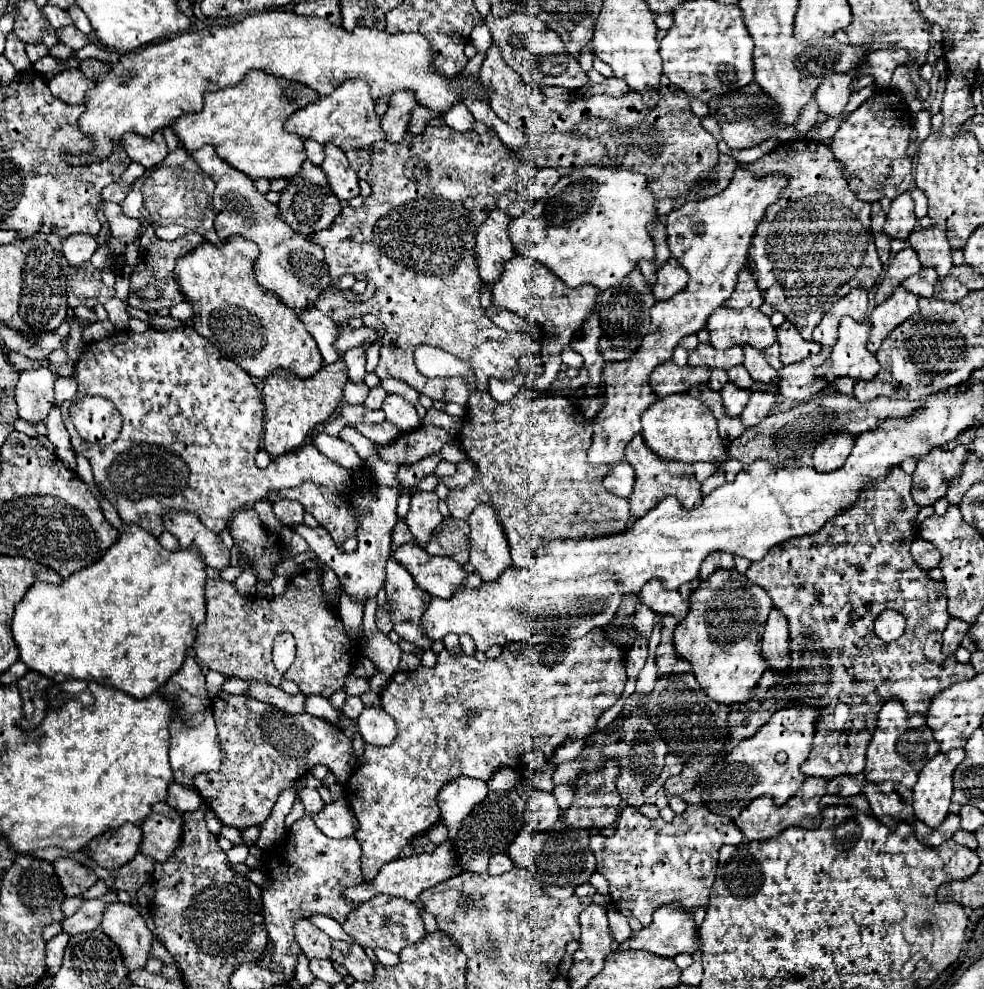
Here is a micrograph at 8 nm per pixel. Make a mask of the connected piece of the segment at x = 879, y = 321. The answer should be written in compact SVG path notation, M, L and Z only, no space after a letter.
M901 285L893 291L893 295L877 305L869 317L871 323L871 335L869 335L869 345L867 349L875 353L881 345L881 341L897 327L901 325L907 317L919 313L919 297L905 291Z

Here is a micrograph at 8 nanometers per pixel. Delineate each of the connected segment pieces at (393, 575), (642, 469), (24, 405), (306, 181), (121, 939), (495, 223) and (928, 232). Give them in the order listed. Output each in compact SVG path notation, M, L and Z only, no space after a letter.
M393 557L387 563L387 581L385 581L385 587L387 587L387 603L389 603L389 609L391 609L393 629L397 631L397 635L401 639L409 641L409 643L415 643L423 651L431 649L433 641L429 641L425 637L425 633L421 633L421 613L429 607L431 595L425 593L421 587L417 587L413 577L409 573L405 573L405 567L397 565L397 561Z
M627 453L627 461L631 465L635 465L635 487L633 493L629 497L631 503L631 517L643 517L649 509L653 509L653 505L657 505L657 501L661 501L661 497L677 497L677 501L681 501L681 505L685 505L685 509L699 505L701 503L701 485L695 479L695 471L693 465L689 463L679 463L679 461L665 461L661 457L657 457L655 453L647 453L647 455L631 455Z
M35 367L19 375L15 387L15 399L19 417L29 423L41 423L53 407L53 371Z
M305 161L301 165L301 171L295 177L287 179L287 183L289 185L281 193L281 201L279 201L279 213L281 213L283 221L287 225L291 225L293 231L307 233L307 235L329 229L333 219L341 213L341 205L339 205L339 199L329 191L329 183L327 183L323 169Z
M113 903L103 913L101 929L119 947L127 971L143 969L151 951L153 933L133 905Z
M495 209L477 231L475 261L479 267L479 277L485 285L493 285L501 277L505 261L515 255L507 231L509 221L511 219L501 209Z
M931 225L925 229L917 229L909 233L909 245L919 255L923 267L933 267L939 277L945 277L953 267L951 247L945 237L945 227Z

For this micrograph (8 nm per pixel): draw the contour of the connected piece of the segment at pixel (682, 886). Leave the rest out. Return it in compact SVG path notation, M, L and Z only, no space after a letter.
M689 805L671 823L663 819L651 821L637 813L635 807L627 807L617 819L615 835L603 837L601 833L593 833L589 837L589 849L595 855L597 873L609 881L613 905L617 909L631 909L633 917L647 927L659 905L679 901L689 913L707 905L709 891L715 883L719 849L723 845L739 845L741 841L743 835L737 825L733 821L717 823L717 815L705 805Z

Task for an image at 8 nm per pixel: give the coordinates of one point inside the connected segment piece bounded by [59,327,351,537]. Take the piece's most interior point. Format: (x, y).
(191, 419)

